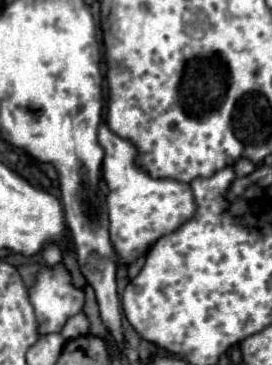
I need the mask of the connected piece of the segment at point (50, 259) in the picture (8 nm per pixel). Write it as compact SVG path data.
M47 243L47 247L43 247L41 255L47 265L57 265L61 261L61 247L57 243Z

